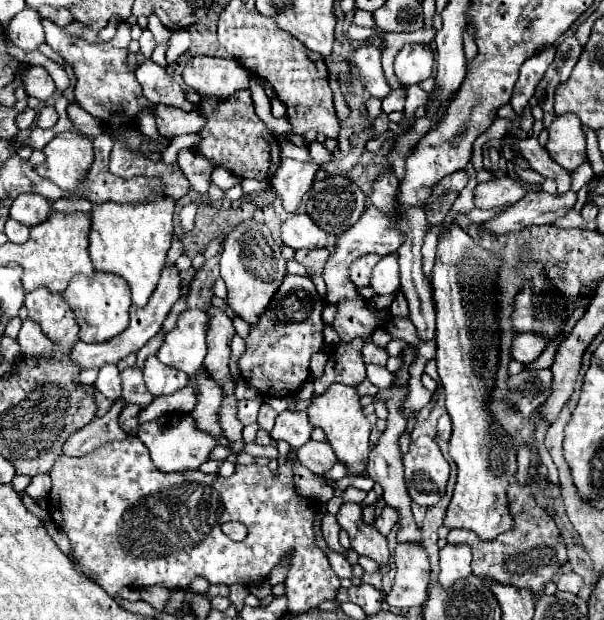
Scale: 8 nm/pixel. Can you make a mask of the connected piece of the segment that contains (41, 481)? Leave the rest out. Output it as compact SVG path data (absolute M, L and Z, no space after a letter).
M35 475L29 483L29 487L25 489L25 495L29 495L31 499L39 501L43 497L49 495L49 489L51 489L51 479L49 475Z

